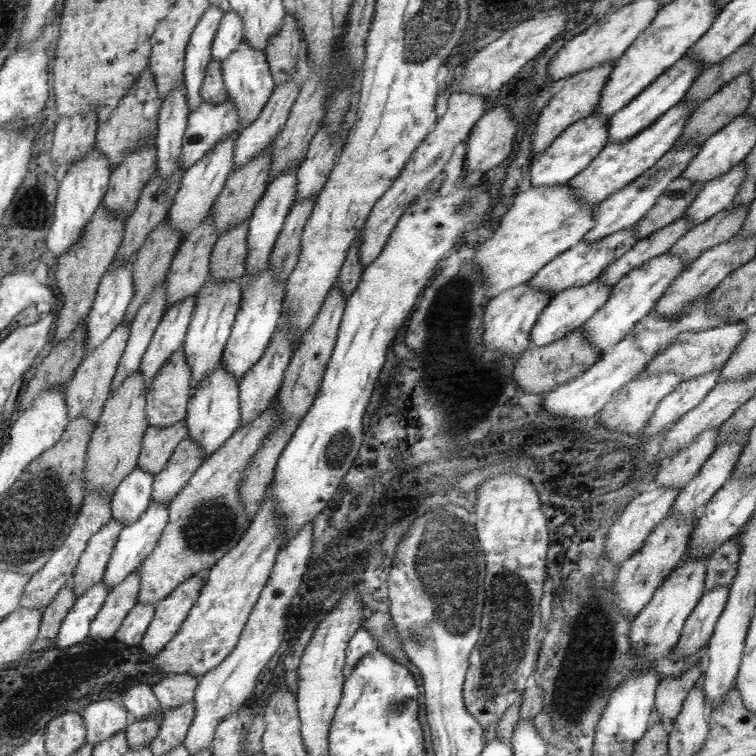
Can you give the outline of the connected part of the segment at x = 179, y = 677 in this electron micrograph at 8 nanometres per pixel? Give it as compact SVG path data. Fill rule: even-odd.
M174 674L165 676L152 687L162 710L178 708L193 700L198 684L196 676L188 674Z

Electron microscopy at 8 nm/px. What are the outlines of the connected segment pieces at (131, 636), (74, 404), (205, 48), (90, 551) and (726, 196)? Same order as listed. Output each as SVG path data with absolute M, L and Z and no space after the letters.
M138 604L129 612L114 639L128 646L139 646L155 614L156 608L154 608L154 605Z
M123 319L122 324L90 354L86 354L80 366L75 370L74 376L65 384L65 400L69 409L69 420L79 416L89 417L96 427L96 421L101 418L105 403L108 402L109 393L112 391L113 378L117 367L121 364L122 355L129 340L130 323Z
M211 6L209 8L209 11L207 11L205 15L202 16L202 19L197 25L196 30L193 32L193 35L190 36L189 47L188 50L185 51L184 71L184 85L186 85L186 102L189 106L189 112L194 112L203 103L199 90L200 87L202 87L202 82L204 81L206 68L211 61L211 47L223 16L224 11L222 11L222 9Z
M112 519L90 538L70 580L76 598L84 595L94 584L102 582L124 528L122 521Z
M742 161L724 175L707 181L691 205L686 208L683 216L689 218L691 224L696 225L732 207L744 180L746 180L746 172Z

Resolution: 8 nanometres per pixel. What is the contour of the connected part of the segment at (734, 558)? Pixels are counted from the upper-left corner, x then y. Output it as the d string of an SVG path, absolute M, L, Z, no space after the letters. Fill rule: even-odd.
M733 537L710 554L706 565L704 590L714 590L718 586L730 586L737 576L741 546Z

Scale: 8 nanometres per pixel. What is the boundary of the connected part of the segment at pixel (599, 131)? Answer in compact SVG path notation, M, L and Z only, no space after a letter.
M592 114L562 132L547 151L531 160L532 165L529 169L531 186L567 184L580 175L609 144L609 118L610 116L603 114Z

